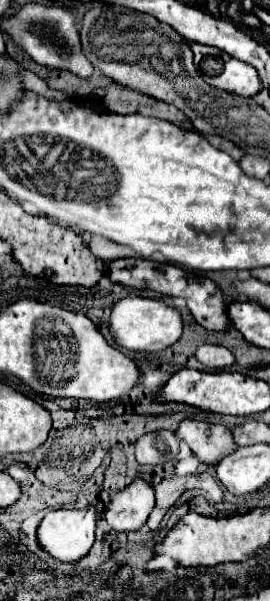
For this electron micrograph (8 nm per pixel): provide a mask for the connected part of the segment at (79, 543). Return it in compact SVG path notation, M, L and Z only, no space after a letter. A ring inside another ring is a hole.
M51 510L37 528L37 544L57 562L75 564L85 558L95 540L97 514L89 510Z

